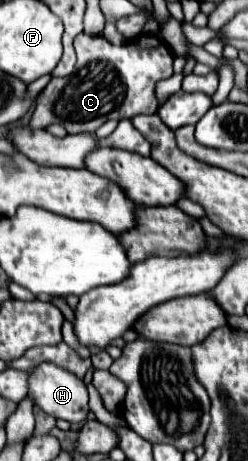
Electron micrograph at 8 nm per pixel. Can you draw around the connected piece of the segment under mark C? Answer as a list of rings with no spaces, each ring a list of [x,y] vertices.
[[[81,32],[75,38],[77,64],[73,74],[65,78],[51,78],[51,82],[43,88],[43,92],[35,100],[35,110],[29,120],[29,128],[47,128],[49,124],[61,124],[69,134],[79,132],[95,132],[107,120],[123,120],[133,118],[137,114],[155,114],[159,104],[155,98],[155,82],[169,78],[173,74],[173,52],[157,35],[143,34],[135,40],[129,40],[121,46],[113,46],[103,36],[89,36]]]

